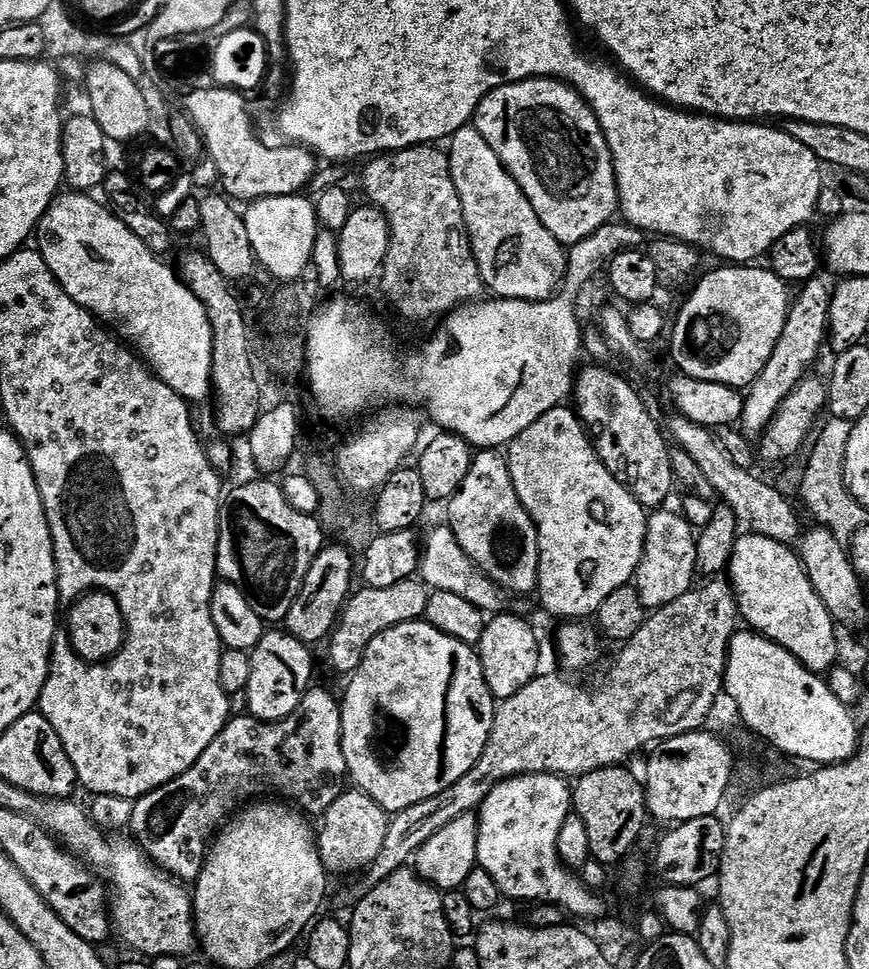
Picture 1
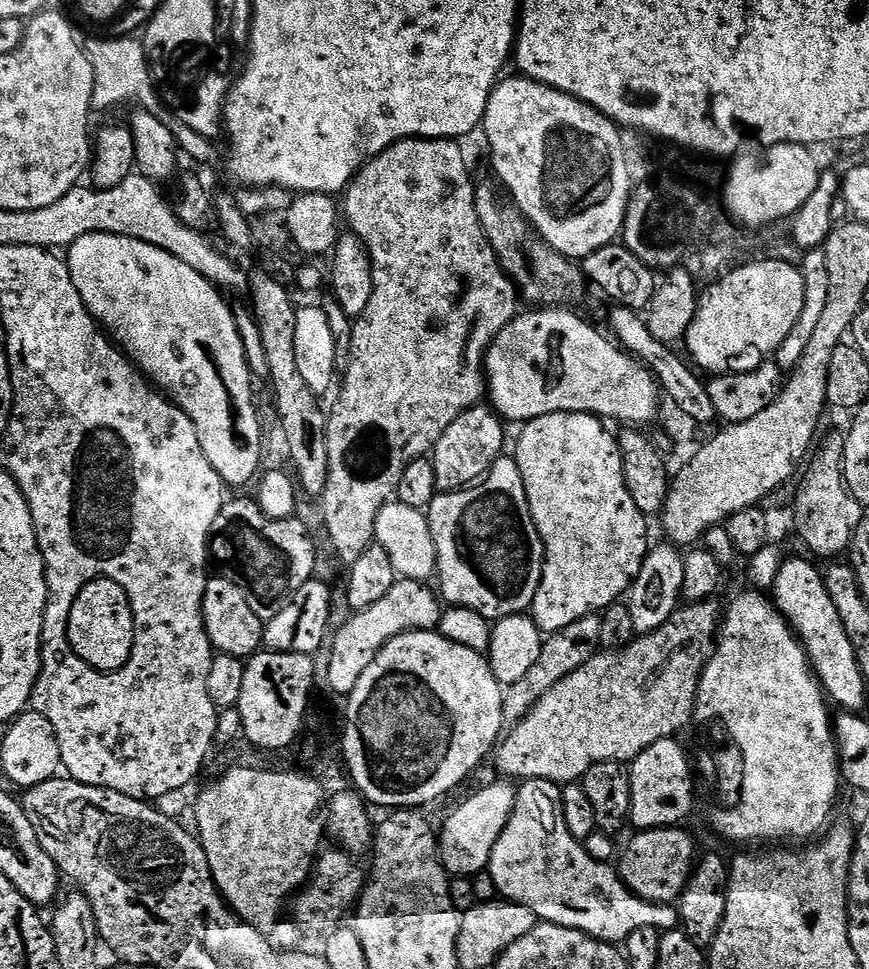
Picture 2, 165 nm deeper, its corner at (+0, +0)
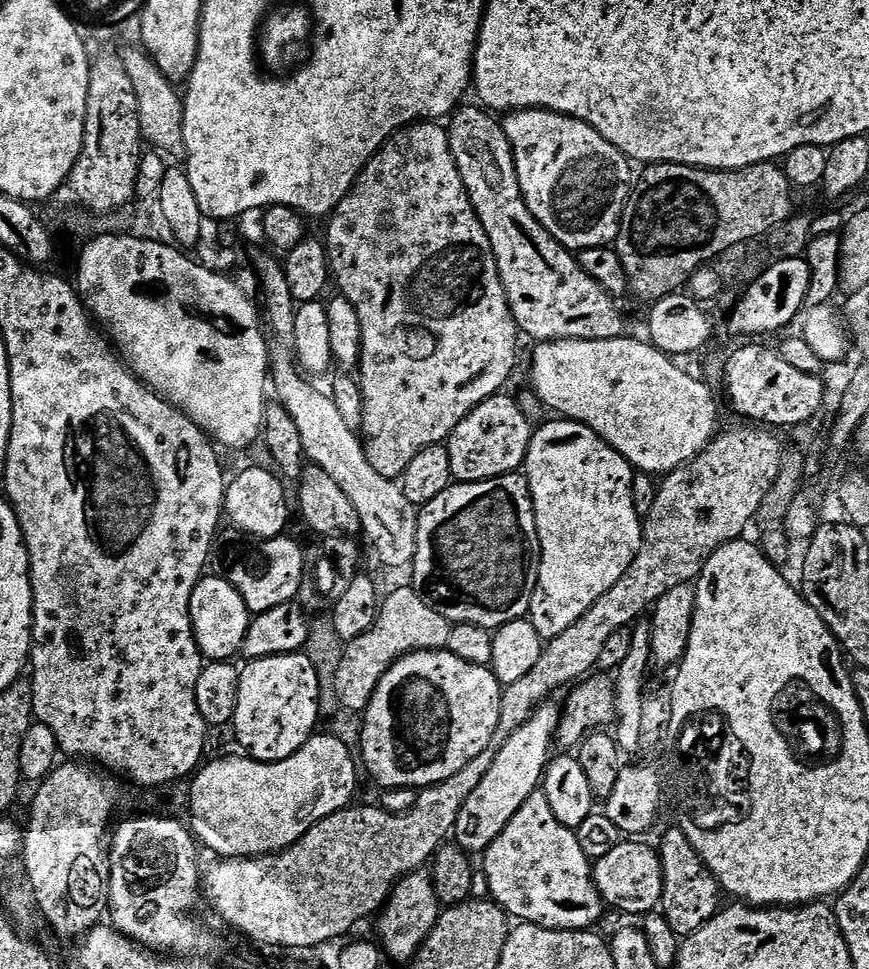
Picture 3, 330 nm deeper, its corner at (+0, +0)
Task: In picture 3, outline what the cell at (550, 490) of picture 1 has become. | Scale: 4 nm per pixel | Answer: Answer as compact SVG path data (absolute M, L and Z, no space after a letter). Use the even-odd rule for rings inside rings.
M548 418L535 429L524 459L523 475L532 495L536 529L540 539L540 569L528 616L541 640L553 640L562 630L574 626L606 590L626 574L630 562L644 541L642 518L636 513L632 497L634 469L592 428L576 420Z

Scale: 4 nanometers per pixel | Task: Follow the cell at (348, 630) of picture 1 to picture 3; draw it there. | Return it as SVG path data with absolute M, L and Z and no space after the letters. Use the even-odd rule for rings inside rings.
M396 588L387 596L388 593L379 601L373 625L360 637L344 644L334 688L337 690L338 702L352 714L363 714L368 709L378 682L382 682L382 674L390 670L394 661L401 660L411 652L438 652L447 649L454 638L453 621L447 620L437 610L435 603L427 604L414 589Z

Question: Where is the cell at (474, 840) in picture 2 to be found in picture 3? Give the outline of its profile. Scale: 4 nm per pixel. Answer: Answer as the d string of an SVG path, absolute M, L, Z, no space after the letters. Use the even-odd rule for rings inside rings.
M545 702L538 705L534 714L502 746L502 750L496 752L494 763L490 766L486 778L466 798L466 806L462 806L462 814L458 814L454 840L457 845L469 854L482 854L506 830L506 822L522 810L522 802L530 798L540 787L544 778L544 771L548 769L550 755L548 751L554 748L556 727L560 724L562 711L559 703Z

